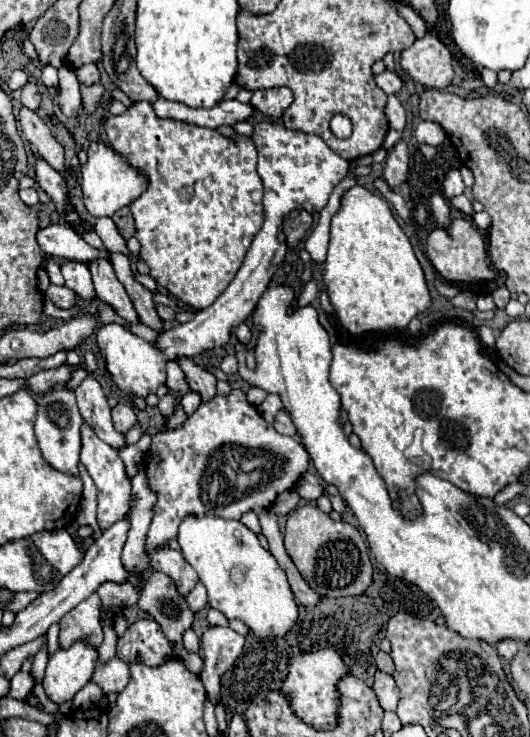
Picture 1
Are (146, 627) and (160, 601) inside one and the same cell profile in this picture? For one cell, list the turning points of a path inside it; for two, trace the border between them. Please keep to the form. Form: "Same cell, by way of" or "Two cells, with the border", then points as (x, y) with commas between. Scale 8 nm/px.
Two cells, with the border (143, 615), (153, 618), (161, 626), (163, 634), (165, 634), (171, 645), (174, 657)

